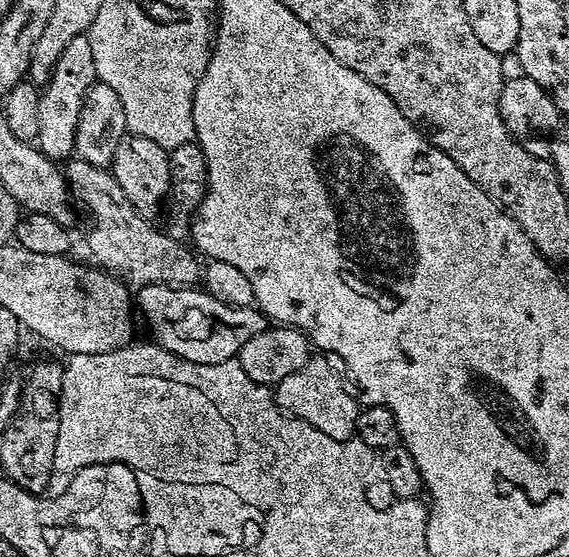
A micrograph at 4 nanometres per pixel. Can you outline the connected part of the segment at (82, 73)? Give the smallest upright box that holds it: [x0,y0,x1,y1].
[34,36,97,163]

